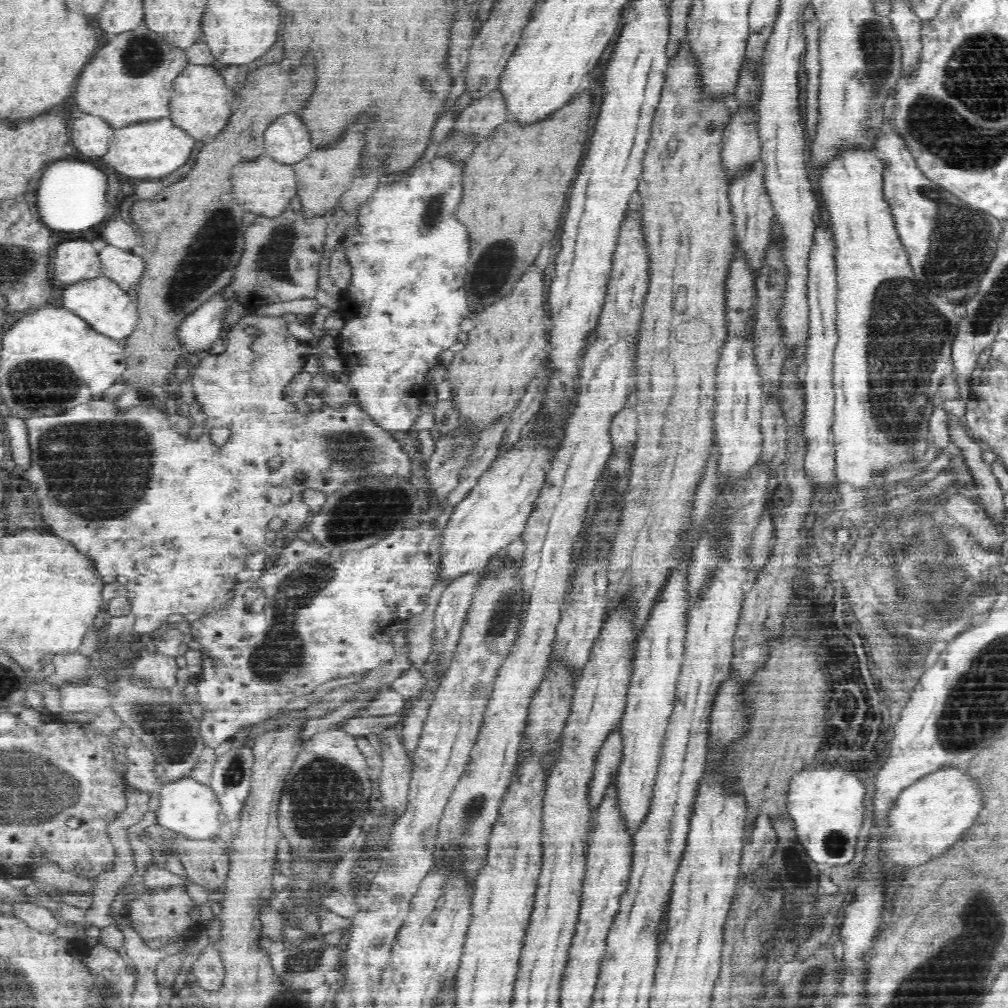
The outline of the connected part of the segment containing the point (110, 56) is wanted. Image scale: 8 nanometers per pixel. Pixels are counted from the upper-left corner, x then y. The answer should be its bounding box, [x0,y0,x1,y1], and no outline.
[74,17,187,128]

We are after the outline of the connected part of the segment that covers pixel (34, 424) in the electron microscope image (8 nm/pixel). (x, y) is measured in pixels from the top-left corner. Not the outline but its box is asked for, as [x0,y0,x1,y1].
[25,312,412,636]

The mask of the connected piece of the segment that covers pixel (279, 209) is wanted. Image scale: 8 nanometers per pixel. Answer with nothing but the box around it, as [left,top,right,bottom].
[230,155,297,218]

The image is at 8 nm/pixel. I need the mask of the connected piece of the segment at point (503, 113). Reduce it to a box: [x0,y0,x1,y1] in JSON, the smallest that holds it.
[455,86,510,142]

